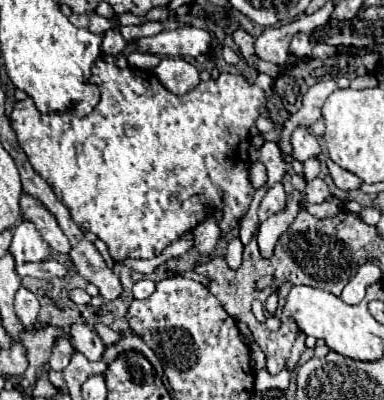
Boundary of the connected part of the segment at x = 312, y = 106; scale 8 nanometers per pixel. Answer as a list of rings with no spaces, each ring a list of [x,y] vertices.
[[[337,76],[337,78],[324,79],[311,86],[305,94],[303,94],[303,106],[291,114],[291,118],[285,122],[283,126],[283,136],[285,140],[279,142],[281,150],[291,154],[291,144],[287,140],[287,136],[297,128],[297,126],[311,126],[315,120],[321,118],[321,108],[323,108],[323,102],[339,88],[347,88],[349,86],[349,79],[345,76]]]

